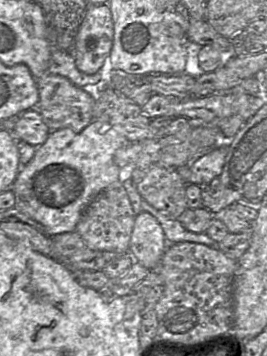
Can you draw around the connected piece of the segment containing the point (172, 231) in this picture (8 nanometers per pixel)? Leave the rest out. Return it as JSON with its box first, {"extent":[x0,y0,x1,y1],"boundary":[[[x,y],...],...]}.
{"extent":[139,198,219,249],"boundary":[[[143,198],[139,207],[141,211],[146,211],[152,214],[158,220],[164,231],[164,235],[167,240],[167,247],[168,244],[187,241],[201,243],[209,247],[219,249],[219,243],[211,239],[206,233],[193,233],[186,230],[178,219],[170,218],[163,212],[152,207]]]}

